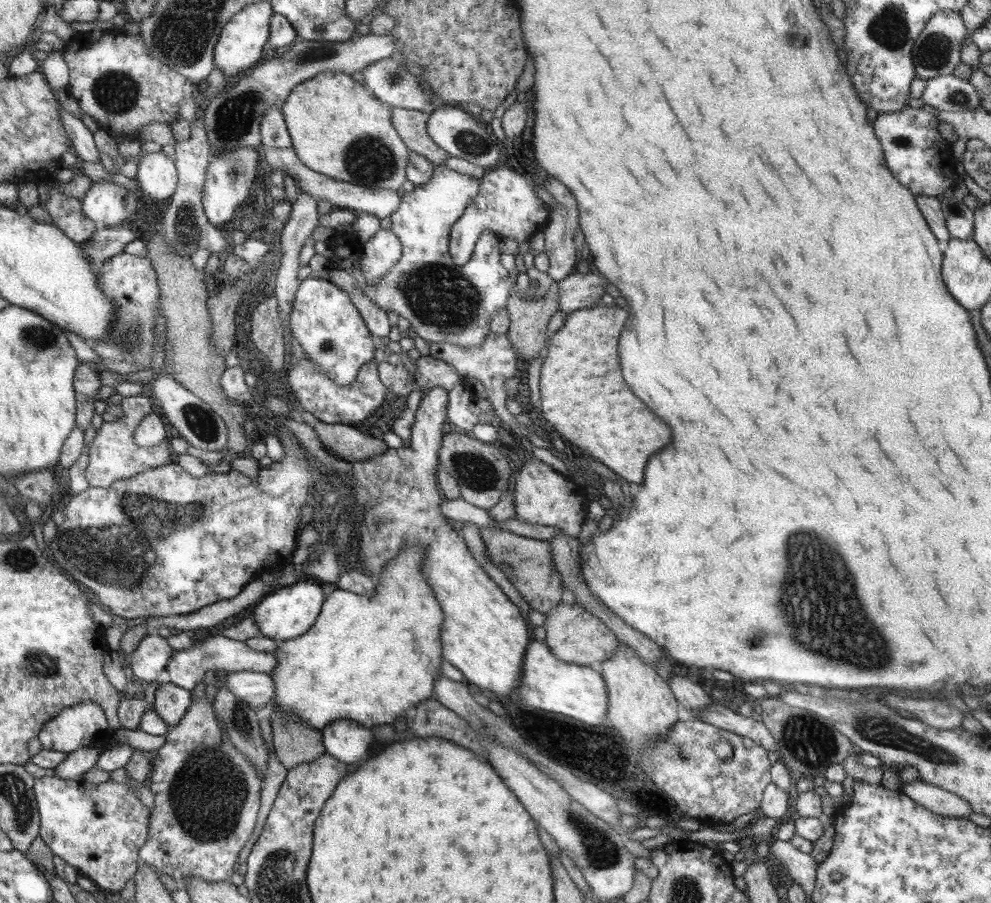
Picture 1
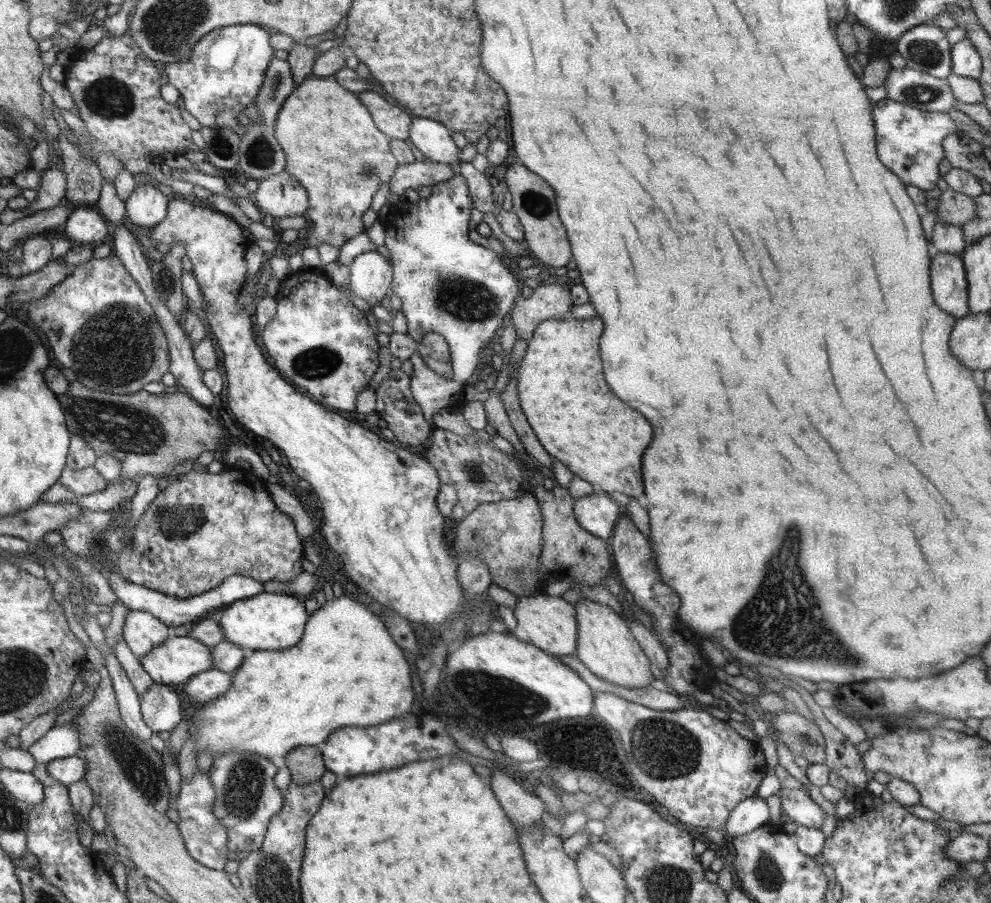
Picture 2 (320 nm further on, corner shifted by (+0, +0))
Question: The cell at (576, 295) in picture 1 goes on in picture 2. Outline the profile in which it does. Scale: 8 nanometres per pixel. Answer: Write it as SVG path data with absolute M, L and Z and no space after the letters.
M539 284L528 297L518 297L517 307L513 308L507 325L515 328L517 338L528 340L538 323L543 320L569 318L574 306L572 295L566 285Z

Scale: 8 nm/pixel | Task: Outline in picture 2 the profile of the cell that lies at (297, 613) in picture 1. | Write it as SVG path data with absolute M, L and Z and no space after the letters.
M262 592L253 598L238 600L226 608L220 609L217 624L221 626L224 639L240 647L242 651L282 651L297 647L301 643L304 624L308 619L308 612L299 598L286 594L270 594Z

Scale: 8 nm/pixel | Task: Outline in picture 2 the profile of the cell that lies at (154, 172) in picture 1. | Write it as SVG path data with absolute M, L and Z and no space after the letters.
M149 181L138 183L125 200L127 218L134 226L157 225L166 218L171 198L150 185Z

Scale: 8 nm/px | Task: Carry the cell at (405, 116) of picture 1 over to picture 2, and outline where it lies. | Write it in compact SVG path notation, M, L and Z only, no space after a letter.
M360 92L357 96L373 115L377 128L382 133L398 140L409 138L414 120L412 114L403 110L388 97L382 97L376 92Z

